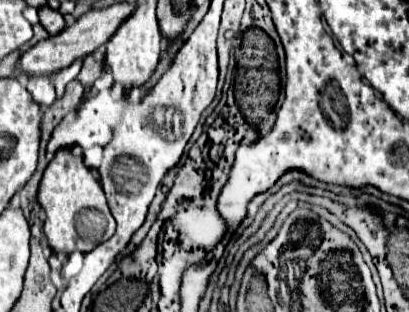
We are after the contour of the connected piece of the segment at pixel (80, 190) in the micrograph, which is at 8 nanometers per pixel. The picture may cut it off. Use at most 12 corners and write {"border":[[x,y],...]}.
{"border":[[60,148],[38,188],[54,252],[88,252],[98,238],[78,230],[96,208],[114,234],[104,190],[84,160]]}

